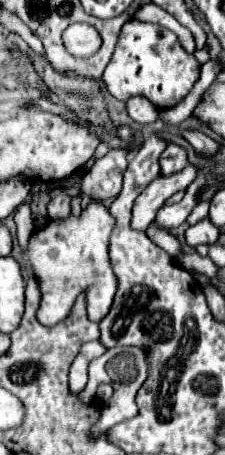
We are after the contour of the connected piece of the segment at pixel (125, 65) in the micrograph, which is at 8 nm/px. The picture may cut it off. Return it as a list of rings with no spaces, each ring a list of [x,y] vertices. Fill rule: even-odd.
[[[130,19],[128,23],[124,23],[116,51],[102,75],[108,93],[116,99],[128,101],[130,97],[140,95],[158,109],[170,109],[178,105],[190,93],[198,77],[200,63],[194,55],[182,49],[178,37],[172,31],[156,23],[144,23],[138,19]]]

